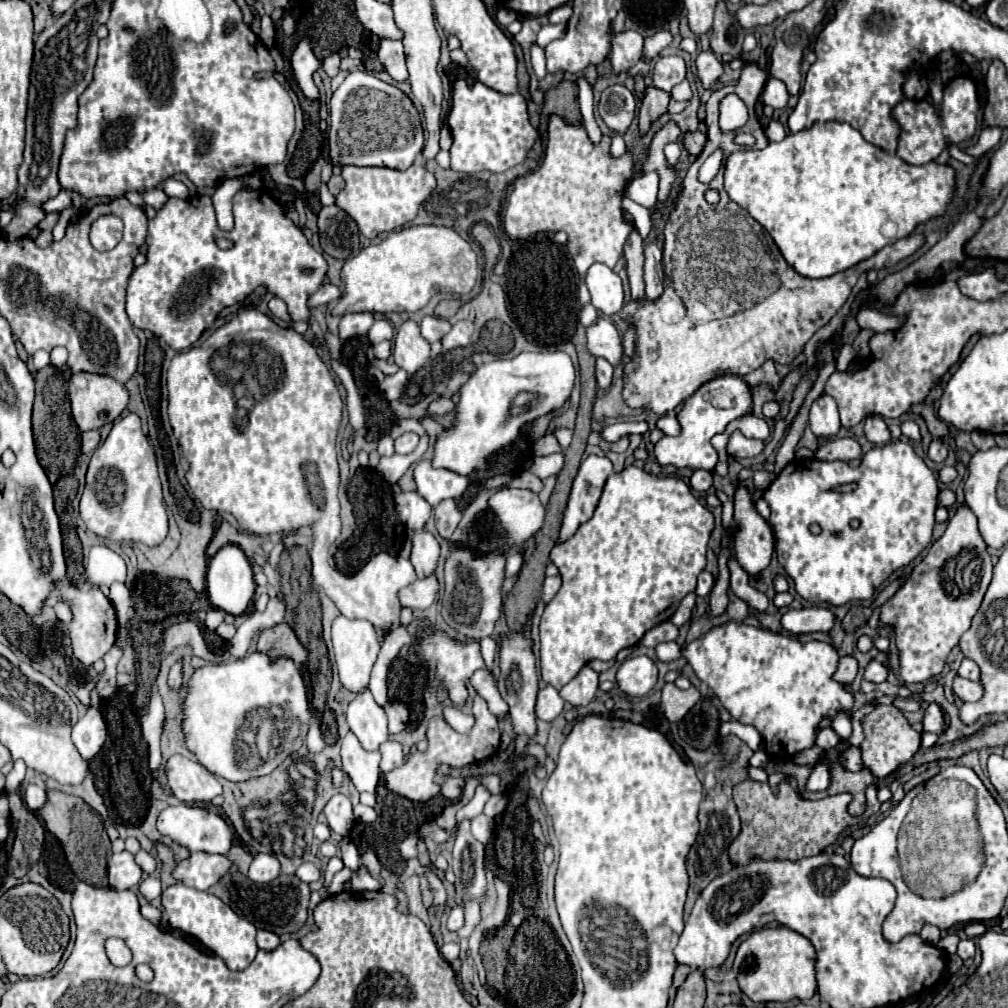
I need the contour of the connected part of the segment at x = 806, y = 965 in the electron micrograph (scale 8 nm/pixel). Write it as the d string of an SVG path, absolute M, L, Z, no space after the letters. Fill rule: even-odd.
M762 928L752 932L736 952L740 990L752 1002L790 1002L794 998L812 998L816 992L814 978L814 946L808 938L790 928Z

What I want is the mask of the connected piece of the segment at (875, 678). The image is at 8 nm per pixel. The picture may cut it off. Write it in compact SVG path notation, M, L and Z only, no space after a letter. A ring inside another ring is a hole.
M870 660L870 664L866 666L866 672L864 672L864 678L870 680L870 682L884 682L888 678L888 666L878 662L878 660Z

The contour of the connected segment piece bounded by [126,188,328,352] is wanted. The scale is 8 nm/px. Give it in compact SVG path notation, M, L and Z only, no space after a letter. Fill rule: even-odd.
M252 188L240 190L232 198L232 212L234 212L234 228L230 232L224 232L218 228L216 212L210 196L192 196L186 200L170 198L156 212L156 218L148 222L146 264L134 268L128 280L126 314L136 328L156 334L178 352L186 350L192 344L196 344L202 332L214 324L214 320L224 308L242 302L260 284L266 284L266 288L274 296L278 296L288 304L288 312L292 320L308 322L312 318L312 310L308 308L308 298L322 286L322 280L326 276L328 264L324 256L318 254L308 244L302 230L290 218L286 218L280 204L260 190L252 190ZM216 236L232 240L234 246L228 250L220 250L214 242ZM302 268L312 268L312 274L304 274Z

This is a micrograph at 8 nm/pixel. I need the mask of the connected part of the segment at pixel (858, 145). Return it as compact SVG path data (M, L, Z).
M816 122L810 128L788 134L782 142L770 142L764 150L736 152L726 162L724 188L728 196L750 212L772 236L784 260L806 278L826 278L856 266L884 246L908 238L918 224L944 216L956 190L956 170L950 164L928 162L912 166L862 138L846 122Z

